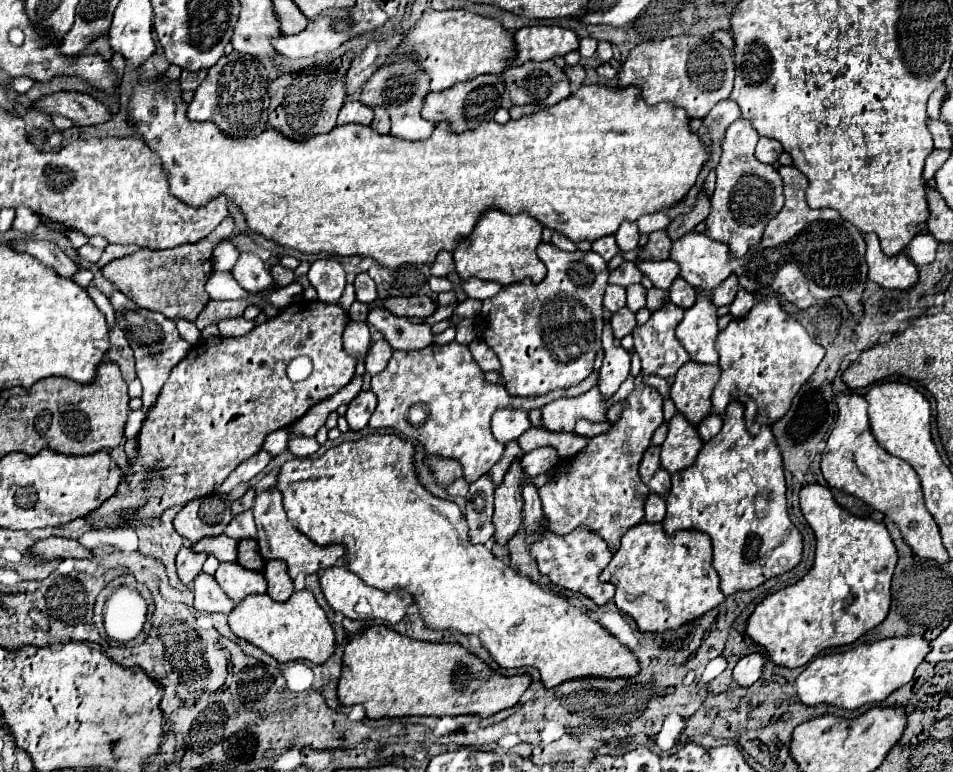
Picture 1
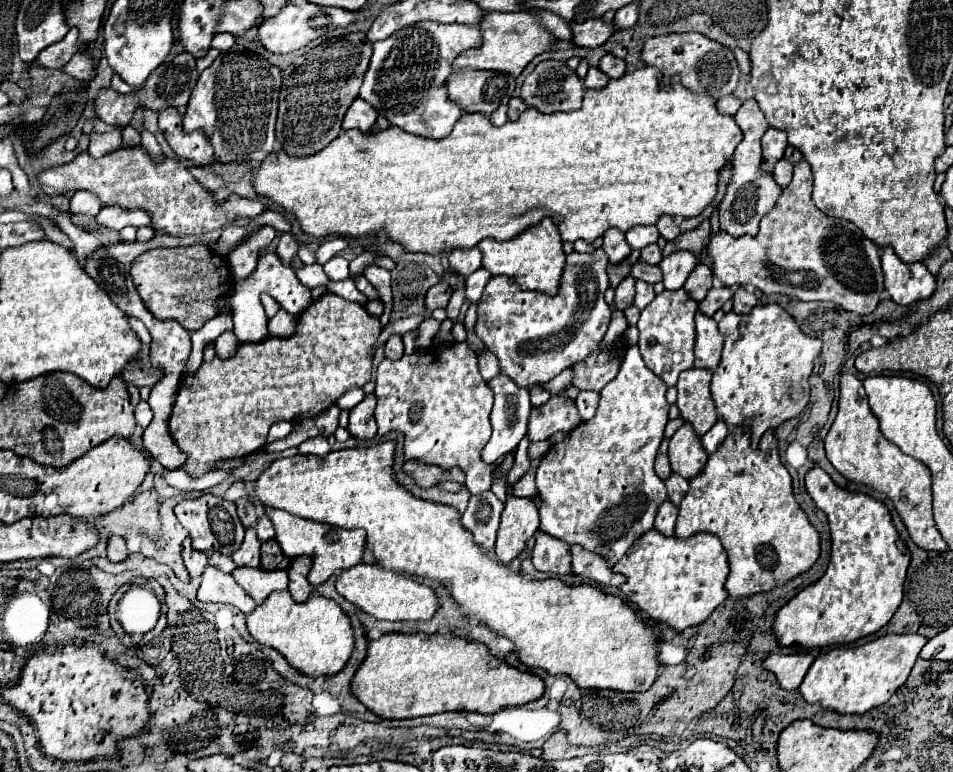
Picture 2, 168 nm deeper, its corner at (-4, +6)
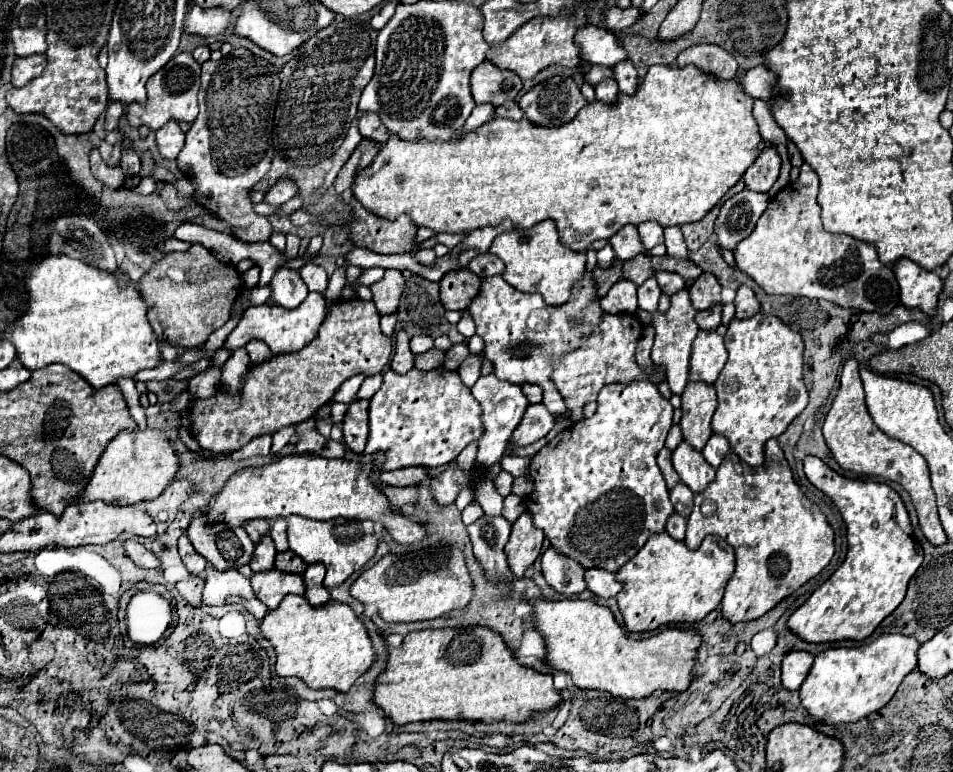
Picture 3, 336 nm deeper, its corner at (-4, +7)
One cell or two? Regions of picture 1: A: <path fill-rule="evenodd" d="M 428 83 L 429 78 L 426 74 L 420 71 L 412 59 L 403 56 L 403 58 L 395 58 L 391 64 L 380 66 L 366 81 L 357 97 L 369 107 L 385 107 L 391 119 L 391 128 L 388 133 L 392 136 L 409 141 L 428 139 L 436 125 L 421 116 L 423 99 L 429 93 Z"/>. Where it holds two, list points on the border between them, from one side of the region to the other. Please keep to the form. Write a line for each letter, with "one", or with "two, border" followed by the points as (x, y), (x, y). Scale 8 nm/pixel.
A: one

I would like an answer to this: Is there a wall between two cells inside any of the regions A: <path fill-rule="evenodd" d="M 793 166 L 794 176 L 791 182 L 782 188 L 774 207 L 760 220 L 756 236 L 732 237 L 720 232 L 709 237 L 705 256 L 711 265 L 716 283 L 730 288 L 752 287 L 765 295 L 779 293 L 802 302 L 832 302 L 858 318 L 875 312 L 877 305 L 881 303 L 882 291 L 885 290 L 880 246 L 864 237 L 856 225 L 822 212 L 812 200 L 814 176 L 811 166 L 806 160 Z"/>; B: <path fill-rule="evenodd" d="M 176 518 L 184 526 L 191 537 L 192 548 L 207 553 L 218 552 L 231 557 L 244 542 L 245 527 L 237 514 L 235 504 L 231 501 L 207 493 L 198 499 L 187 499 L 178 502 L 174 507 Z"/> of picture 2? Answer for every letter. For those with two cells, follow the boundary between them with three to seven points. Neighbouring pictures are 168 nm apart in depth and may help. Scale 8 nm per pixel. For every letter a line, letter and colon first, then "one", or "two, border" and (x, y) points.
A: one
B: one

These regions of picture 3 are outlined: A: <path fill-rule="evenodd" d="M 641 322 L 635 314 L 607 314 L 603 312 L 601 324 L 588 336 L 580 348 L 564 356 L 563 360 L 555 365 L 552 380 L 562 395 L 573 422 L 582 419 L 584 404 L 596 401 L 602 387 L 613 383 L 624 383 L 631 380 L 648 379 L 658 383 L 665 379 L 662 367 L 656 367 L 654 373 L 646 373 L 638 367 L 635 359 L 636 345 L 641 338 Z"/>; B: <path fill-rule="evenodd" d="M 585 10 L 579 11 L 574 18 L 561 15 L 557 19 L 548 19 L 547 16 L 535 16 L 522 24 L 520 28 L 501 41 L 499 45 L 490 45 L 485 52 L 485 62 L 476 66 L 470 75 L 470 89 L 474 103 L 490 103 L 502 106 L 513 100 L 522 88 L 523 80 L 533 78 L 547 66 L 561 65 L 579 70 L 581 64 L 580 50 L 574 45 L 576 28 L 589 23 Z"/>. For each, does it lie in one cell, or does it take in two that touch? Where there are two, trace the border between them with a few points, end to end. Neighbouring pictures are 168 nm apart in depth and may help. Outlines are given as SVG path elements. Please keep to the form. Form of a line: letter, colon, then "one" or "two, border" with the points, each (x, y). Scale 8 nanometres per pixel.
A: one
B: two, border (485, 61), (502, 68), (511, 69), (522, 80)

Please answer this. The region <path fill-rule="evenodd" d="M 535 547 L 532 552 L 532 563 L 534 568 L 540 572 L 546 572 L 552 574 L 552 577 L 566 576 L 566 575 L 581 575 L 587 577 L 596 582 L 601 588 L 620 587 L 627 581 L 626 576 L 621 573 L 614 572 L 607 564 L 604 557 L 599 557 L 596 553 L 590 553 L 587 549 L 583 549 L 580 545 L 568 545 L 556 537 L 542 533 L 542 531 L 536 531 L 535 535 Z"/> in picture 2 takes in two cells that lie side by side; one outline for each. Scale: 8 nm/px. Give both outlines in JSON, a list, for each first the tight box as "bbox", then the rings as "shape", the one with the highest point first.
[{"bbox":[531,530,573,577],"shape":[[[540,530],[533,537],[536,545],[531,560],[537,571],[550,573],[552,577],[573,575],[568,543]]]},{"bbox":[569,545,627,588],"shape":[[[572,545],[569,548],[573,573],[587,577],[596,582],[601,588],[620,587],[627,581],[626,576],[614,572],[607,564],[604,557],[596,553],[590,553],[580,545]]]}]

